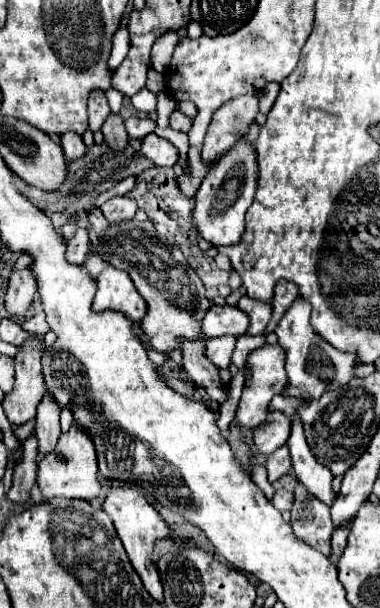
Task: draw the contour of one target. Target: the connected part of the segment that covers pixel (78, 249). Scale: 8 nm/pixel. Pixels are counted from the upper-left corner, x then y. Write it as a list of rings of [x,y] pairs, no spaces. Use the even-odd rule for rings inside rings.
[[[77,229],[75,237],[71,241],[67,241],[67,251],[65,251],[65,259],[69,263],[75,263],[75,265],[83,265],[85,257],[87,257],[87,251],[89,251],[89,235],[87,235],[87,229]]]

